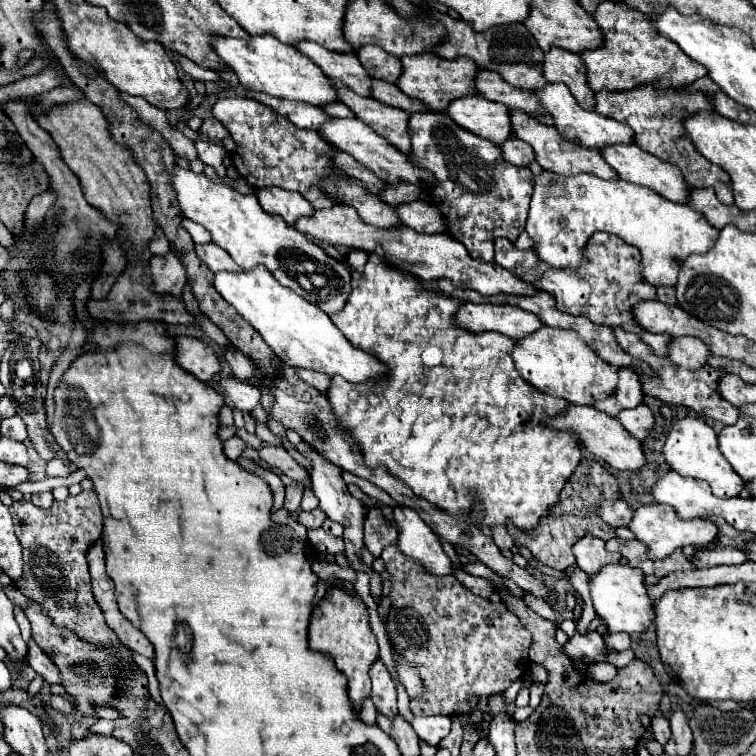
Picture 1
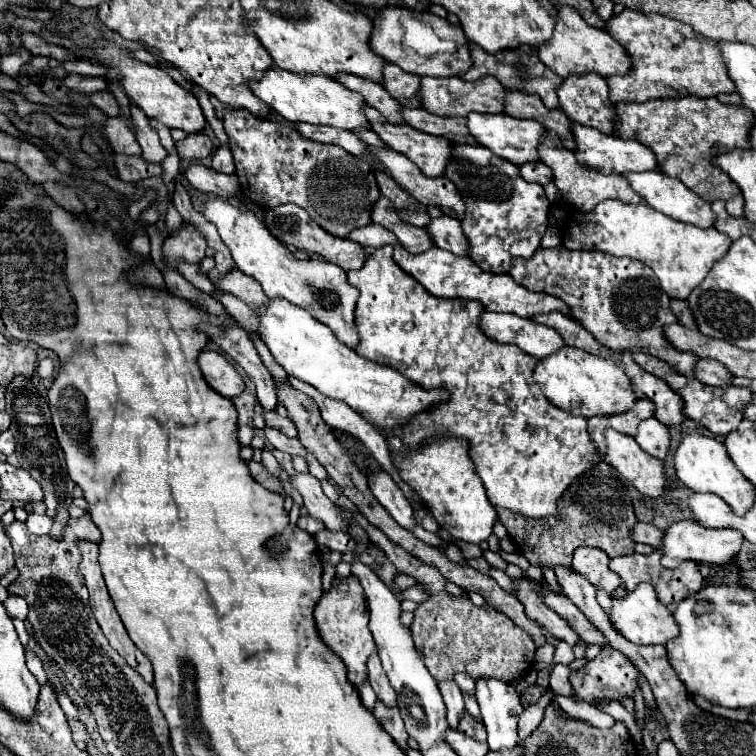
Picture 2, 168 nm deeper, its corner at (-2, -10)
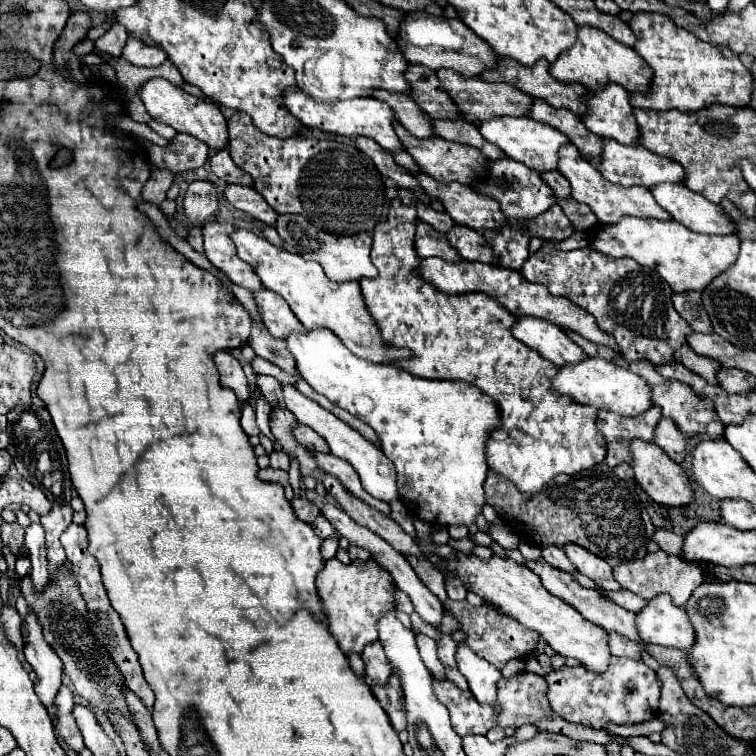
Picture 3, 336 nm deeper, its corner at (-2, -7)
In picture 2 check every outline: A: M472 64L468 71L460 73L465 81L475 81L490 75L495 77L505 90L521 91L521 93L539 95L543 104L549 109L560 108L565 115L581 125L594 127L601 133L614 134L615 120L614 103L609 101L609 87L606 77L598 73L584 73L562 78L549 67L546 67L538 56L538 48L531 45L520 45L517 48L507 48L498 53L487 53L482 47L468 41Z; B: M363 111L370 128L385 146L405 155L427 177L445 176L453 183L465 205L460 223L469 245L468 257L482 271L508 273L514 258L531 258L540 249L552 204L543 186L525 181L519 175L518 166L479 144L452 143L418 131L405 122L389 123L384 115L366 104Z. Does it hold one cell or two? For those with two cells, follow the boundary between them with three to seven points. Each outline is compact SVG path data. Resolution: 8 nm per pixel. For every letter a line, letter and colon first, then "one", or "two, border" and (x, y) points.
A: two, border (563, 78), (555, 90), (560, 107)
B: two, border (452, 143), (449, 147), (448, 161), (444, 166), (444, 175)

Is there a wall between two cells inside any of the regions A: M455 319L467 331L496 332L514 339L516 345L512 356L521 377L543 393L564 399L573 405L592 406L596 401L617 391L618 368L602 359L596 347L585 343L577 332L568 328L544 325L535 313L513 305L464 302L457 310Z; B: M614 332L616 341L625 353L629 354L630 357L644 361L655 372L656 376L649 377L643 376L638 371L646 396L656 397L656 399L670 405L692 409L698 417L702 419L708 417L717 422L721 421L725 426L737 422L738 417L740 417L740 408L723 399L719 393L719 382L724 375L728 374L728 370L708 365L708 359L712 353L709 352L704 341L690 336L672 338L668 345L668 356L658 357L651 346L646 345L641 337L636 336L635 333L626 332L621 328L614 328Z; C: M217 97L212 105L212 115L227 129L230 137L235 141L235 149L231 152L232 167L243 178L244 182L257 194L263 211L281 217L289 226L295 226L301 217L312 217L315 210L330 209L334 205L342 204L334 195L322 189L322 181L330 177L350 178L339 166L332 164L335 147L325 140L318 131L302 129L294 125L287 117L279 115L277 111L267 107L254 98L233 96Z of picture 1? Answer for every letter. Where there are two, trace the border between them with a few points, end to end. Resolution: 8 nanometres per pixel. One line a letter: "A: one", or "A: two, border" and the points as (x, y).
A: two, border (544, 325), (530, 333), (516, 341)
B: two, border (668, 355), (671, 361), (685, 368), (696, 369), (701, 368), (705, 364), (707, 365)
C: two, border (255, 191), (274, 185), (284, 190), (296, 191), (314, 210)

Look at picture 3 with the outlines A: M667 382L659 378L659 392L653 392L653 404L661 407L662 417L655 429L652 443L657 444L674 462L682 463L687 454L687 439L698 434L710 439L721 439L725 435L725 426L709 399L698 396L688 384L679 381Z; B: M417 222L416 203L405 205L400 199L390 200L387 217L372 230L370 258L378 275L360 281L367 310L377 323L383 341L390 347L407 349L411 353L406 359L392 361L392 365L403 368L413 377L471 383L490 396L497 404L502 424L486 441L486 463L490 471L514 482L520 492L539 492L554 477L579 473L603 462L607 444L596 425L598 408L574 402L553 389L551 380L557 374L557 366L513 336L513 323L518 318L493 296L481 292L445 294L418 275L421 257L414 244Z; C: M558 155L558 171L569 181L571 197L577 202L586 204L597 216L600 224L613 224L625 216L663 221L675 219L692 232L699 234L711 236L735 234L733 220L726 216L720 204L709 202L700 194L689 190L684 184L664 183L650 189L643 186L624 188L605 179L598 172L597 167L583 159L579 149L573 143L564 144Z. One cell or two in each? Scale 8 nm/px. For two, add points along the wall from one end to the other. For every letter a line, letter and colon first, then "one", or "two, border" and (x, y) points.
A: two, border (662, 417), (669, 417), (686, 437)
B: one
C: two, border (650, 189), (649, 191), (654, 199), (672, 218)

